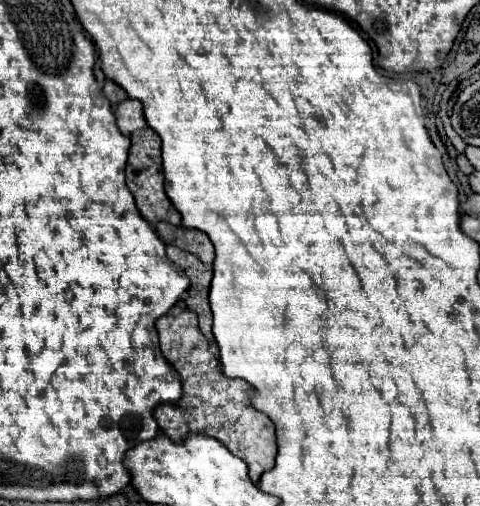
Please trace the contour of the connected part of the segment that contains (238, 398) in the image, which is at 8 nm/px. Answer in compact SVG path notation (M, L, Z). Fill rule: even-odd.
M184 309L178 315L168 313L156 321L156 329L160 335L160 351L182 379L182 399L176 403L160 403L154 409L154 419L158 421L160 431L176 443L190 433L218 439L232 455L248 465L252 483L258 483L260 475L274 467L274 423L250 405L244 381L228 379L222 373L218 359L210 353L208 341L198 329L198 317L194 311Z

